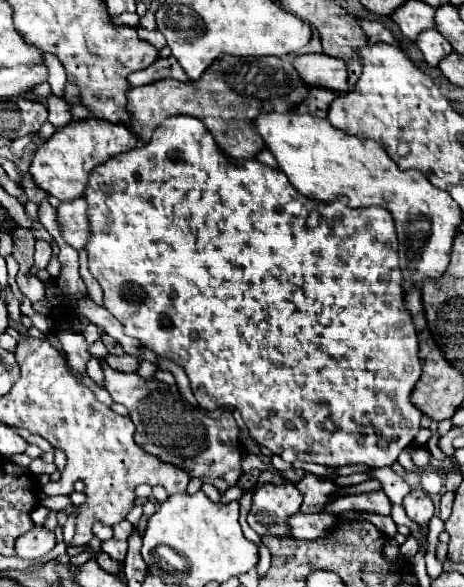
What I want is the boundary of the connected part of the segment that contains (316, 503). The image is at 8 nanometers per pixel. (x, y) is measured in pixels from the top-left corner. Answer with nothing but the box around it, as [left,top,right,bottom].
[298,474,336,512]

